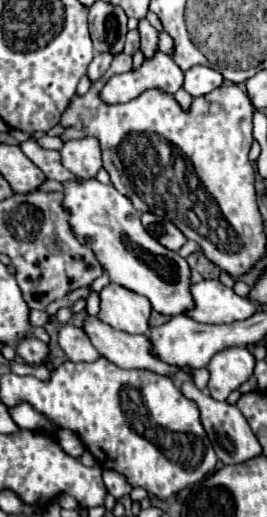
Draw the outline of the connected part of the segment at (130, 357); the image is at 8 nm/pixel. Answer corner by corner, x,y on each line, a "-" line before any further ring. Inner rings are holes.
93,315
85,317
83,331
101,355
121,369
149,369
159,375
171,375
179,371
179,367
169,367
167,363
153,359
147,335
131,335
115,331
113,327
109,327
107,323
99,321

